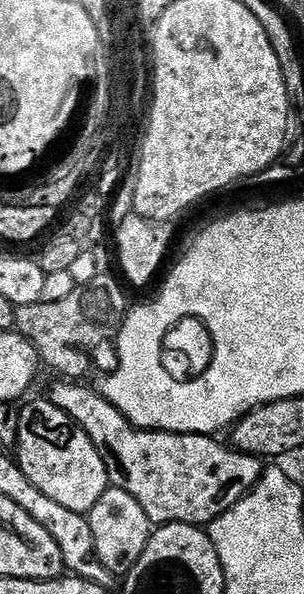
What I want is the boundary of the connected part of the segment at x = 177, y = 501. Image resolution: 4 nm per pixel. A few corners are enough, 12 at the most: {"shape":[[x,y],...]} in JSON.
{"shape":[[98,388],[49,400],[152,526],[210,526],[264,462],[206,433],[138,429]]}

